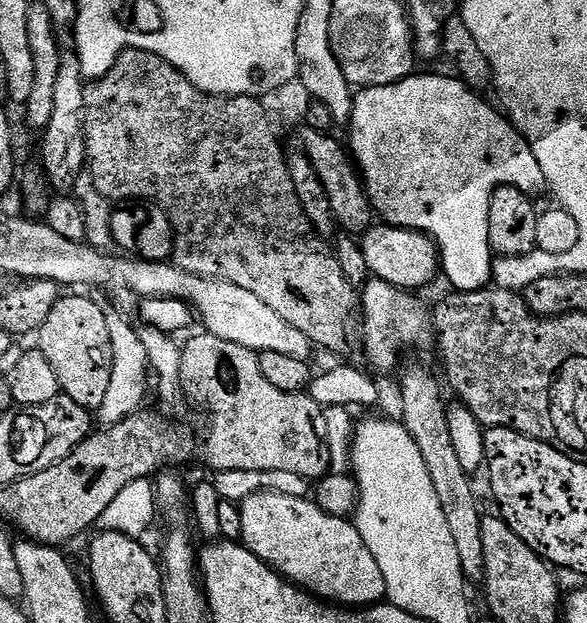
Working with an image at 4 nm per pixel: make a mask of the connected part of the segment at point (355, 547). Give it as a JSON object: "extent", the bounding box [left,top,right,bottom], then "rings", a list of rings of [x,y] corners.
{"extent":[240,491,386,607],"rings":[[[260,491],[240,503],[241,542],[296,587],[334,605],[372,607],[386,599],[384,573],[349,518],[329,516],[309,498]]]}

